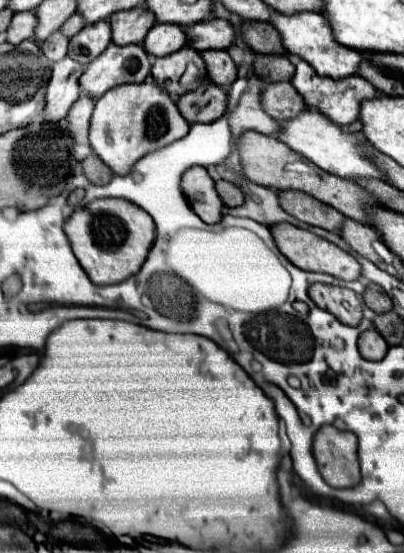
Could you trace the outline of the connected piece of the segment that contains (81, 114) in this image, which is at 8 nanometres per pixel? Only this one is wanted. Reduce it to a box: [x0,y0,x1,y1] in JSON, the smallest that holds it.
[66,95,94,143]

